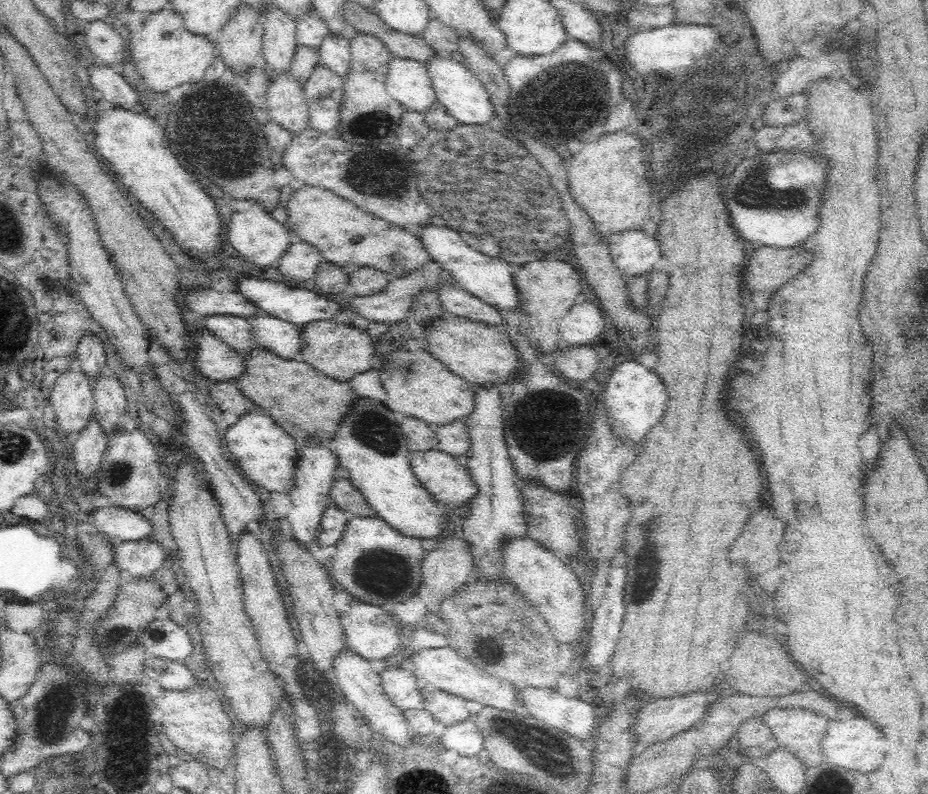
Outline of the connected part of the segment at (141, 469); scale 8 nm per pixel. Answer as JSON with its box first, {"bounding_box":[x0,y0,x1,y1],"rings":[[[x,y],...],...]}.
{"bounding_box":[97,428,165,513],"rings":[[[139,428],[132,432],[120,430],[110,436],[97,478],[99,492],[108,499],[110,506],[140,513],[160,502],[165,486],[158,465],[158,452],[151,440],[148,440],[148,437]]]}

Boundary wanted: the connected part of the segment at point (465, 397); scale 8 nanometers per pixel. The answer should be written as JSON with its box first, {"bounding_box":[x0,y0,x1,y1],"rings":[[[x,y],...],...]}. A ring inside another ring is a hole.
{"bounding_box":[377,345,474,427],"rings":[[[413,345],[392,350],[377,369],[386,390],[385,404],[400,417],[413,417],[433,427],[460,420],[474,410],[474,384],[450,372],[439,360]]]}

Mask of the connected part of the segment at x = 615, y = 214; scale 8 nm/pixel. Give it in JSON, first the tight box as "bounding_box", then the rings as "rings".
{"bounding_box":[567,130,654,240],"rings":[[[620,130],[606,134],[596,142],[582,143],[580,152],[567,160],[567,186],[575,203],[583,208],[592,226],[606,240],[612,234],[641,230],[654,202],[646,176],[645,147],[632,132]]]}

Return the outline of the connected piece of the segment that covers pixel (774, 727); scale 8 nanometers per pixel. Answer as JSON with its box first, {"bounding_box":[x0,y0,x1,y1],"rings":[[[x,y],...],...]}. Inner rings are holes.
{"bounding_box":[762,706,826,768],"rings":[[[774,706],[762,717],[779,748],[796,756],[804,767],[814,768],[822,764],[818,744],[826,730],[825,716],[818,716],[807,708]]]}

